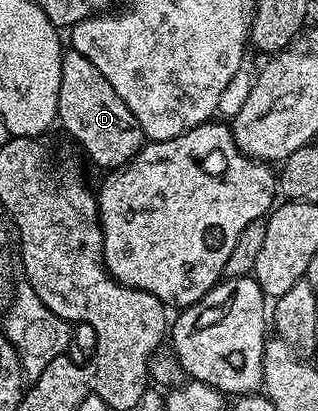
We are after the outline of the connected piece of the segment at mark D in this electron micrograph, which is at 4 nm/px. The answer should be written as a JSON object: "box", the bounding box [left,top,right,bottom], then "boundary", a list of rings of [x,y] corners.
{"box":[57,49,145,169],"boundary":[[[73,49],[64,50],[61,61],[57,123],[83,146],[84,153],[97,166],[107,167],[103,169],[125,166],[138,155],[145,142],[137,117],[133,117],[133,113],[129,113],[129,105],[117,97],[117,89],[101,77],[101,69],[97,69],[89,57],[81,57],[81,53]]]}

